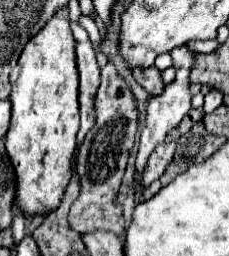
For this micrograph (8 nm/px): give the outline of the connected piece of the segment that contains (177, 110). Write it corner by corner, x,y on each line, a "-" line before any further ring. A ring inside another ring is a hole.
181,46
181,48
175,48
171,50
171,56
173,56
173,68
177,70
177,78
175,82
167,84
165,86
165,92
157,98
151,98
149,104
147,104
147,112
145,112
145,128
141,130
141,142
139,142
139,154
137,154
137,176
143,172
145,164
147,164
147,158
149,154
153,152
153,148
165,140
167,132
177,128
179,122
183,120
183,116
191,110
191,92
189,92
189,86
191,86
191,80
189,80
189,72
191,72
191,66
193,66
193,58
195,58
195,52
187,46

